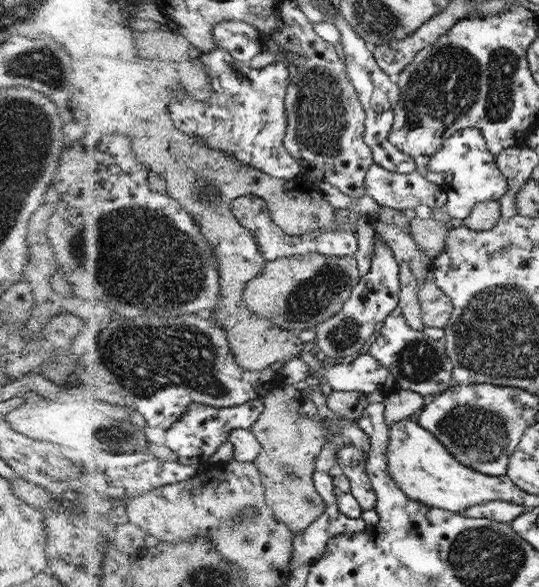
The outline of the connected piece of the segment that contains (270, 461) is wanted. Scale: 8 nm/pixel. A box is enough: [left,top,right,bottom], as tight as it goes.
[252,384,329,534]

